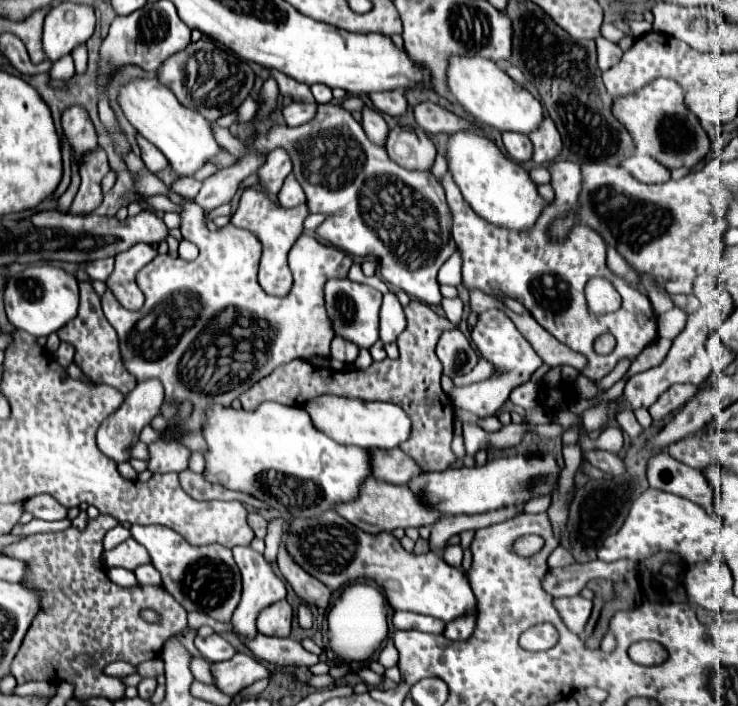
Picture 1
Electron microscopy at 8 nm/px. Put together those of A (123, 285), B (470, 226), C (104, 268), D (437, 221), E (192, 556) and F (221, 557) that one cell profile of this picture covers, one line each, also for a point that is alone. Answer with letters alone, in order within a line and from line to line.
A
B
C
D
E F

